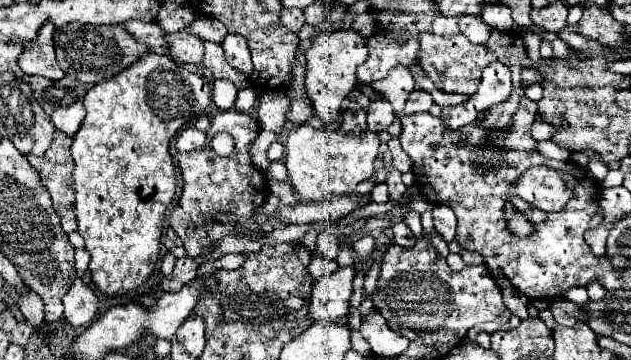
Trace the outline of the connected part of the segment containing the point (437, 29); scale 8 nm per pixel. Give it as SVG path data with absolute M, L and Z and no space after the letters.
M437 16L437 18L435 18L435 22L433 22L433 34L441 34L441 36L459 34L459 24L457 24L457 18Z

